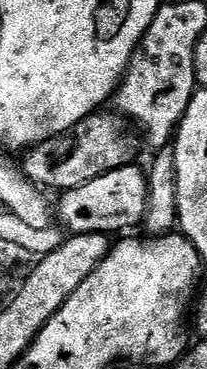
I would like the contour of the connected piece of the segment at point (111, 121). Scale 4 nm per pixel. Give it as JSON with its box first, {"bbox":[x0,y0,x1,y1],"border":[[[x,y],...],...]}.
{"bbox":[21,111,135,191],"border":[[[96,111],[77,123],[72,129],[44,141],[42,145],[30,150],[21,164],[24,177],[40,187],[48,190],[66,191],[73,187],[81,187],[81,183],[89,183],[93,179],[101,179],[101,175],[109,175],[109,171],[117,171],[121,167],[132,164],[135,158],[135,139],[129,133],[130,126],[118,112]]]}

